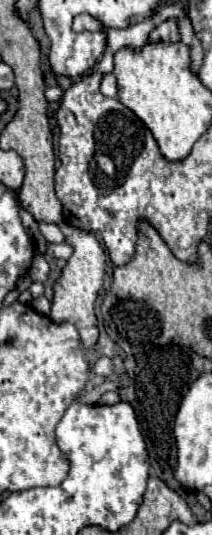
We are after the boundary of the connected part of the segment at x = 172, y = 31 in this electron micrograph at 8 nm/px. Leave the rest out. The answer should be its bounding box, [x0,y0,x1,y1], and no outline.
[148,19,180,41]

